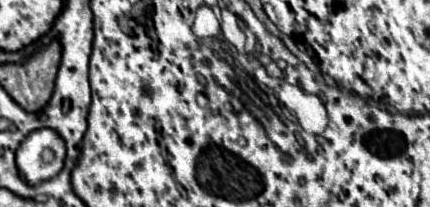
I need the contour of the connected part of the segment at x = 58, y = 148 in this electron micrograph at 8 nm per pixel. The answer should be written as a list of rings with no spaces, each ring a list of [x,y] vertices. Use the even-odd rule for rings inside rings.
[[[38,128],[30,132],[16,150],[16,164],[28,184],[38,184],[56,176],[64,166],[64,158],[66,158],[64,140],[52,128]]]

